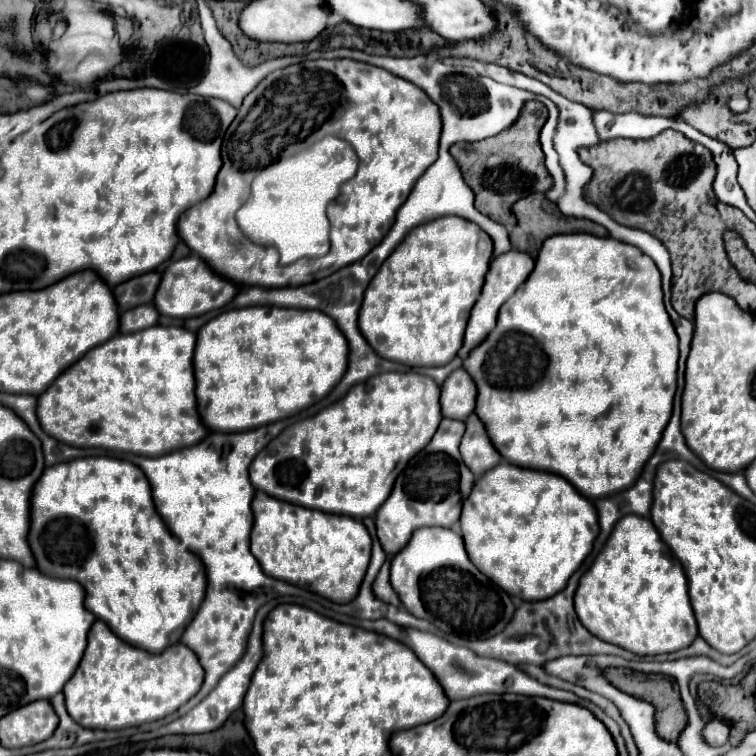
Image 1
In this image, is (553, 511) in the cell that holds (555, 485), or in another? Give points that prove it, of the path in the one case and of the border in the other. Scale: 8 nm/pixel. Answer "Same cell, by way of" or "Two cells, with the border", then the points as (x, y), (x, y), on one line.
Same cell, by way of (553, 492), (551, 508)

